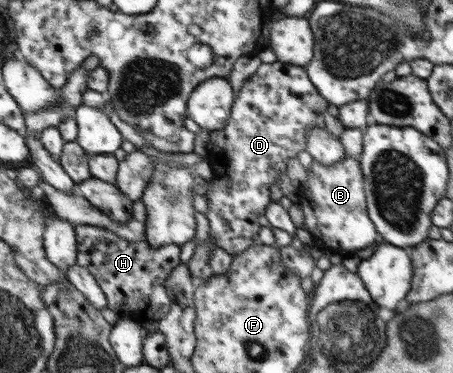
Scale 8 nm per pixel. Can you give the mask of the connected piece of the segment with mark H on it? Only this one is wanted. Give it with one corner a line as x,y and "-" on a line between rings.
75,225
76,263
87,269
96,280
97,286
106,298
106,308
112,310
118,319
135,321
159,316
169,306
164,282
170,270
179,261
179,247
167,244
151,248
146,240
130,243
120,239
110,230
85,225

